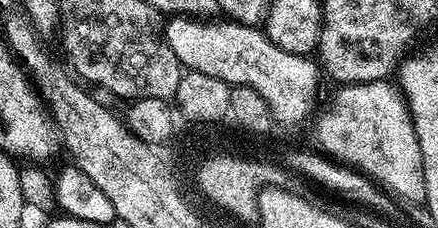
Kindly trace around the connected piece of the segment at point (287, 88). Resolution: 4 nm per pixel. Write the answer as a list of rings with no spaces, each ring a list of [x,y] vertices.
[[[173,16],[164,23],[167,44],[171,44],[171,52],[175,52],[182,67],[186,71],[201,71],[216,75],[229,86],[255,88],[259,96],[263,96],[263,100],[269,105],[274,119],[303,121],[309,114],[308,106],[313,106],[317,102],[314,59],[303,54],[283,52],[274,46],[260,29],[243,26],[240,22],[232,20],[221,21],[206,24],[196,18]]]

